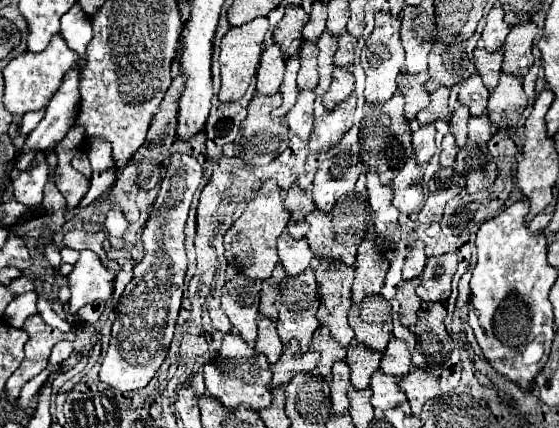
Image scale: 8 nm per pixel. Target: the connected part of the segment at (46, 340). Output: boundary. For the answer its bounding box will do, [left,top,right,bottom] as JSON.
[5,315,75,403]

